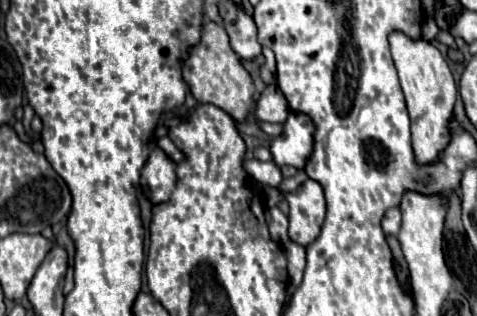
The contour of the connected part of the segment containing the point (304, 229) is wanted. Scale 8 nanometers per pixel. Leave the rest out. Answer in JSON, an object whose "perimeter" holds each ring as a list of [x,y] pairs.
{"perimeter":[[[305,180],[293,194],[287,194],[289,202],[289,238],[301,246],[311,244],[325,220],[325,196],[315,180]]]}

